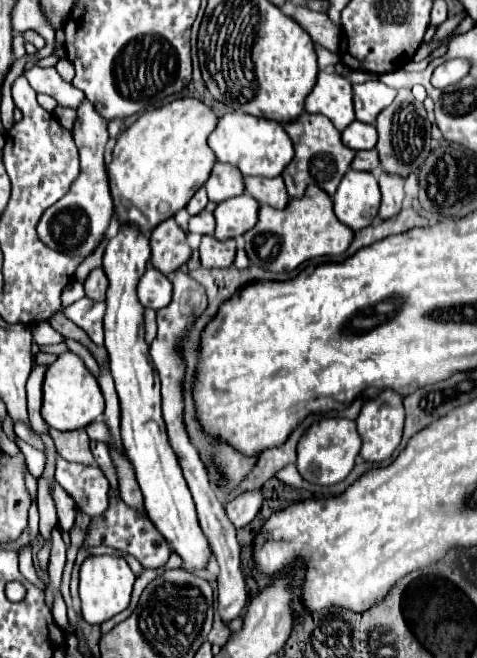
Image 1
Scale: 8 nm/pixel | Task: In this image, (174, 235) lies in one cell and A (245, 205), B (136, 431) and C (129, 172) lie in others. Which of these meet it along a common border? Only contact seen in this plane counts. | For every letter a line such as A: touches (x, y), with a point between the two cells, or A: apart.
A: apart
B: touches (150, 246)
C: touches (158, 224)

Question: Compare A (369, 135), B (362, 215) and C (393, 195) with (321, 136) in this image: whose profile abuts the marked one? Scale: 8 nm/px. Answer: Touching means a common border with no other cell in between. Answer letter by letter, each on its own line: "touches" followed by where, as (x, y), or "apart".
A: touches (345, 144)
B: touches (339, 182)
C: apart

